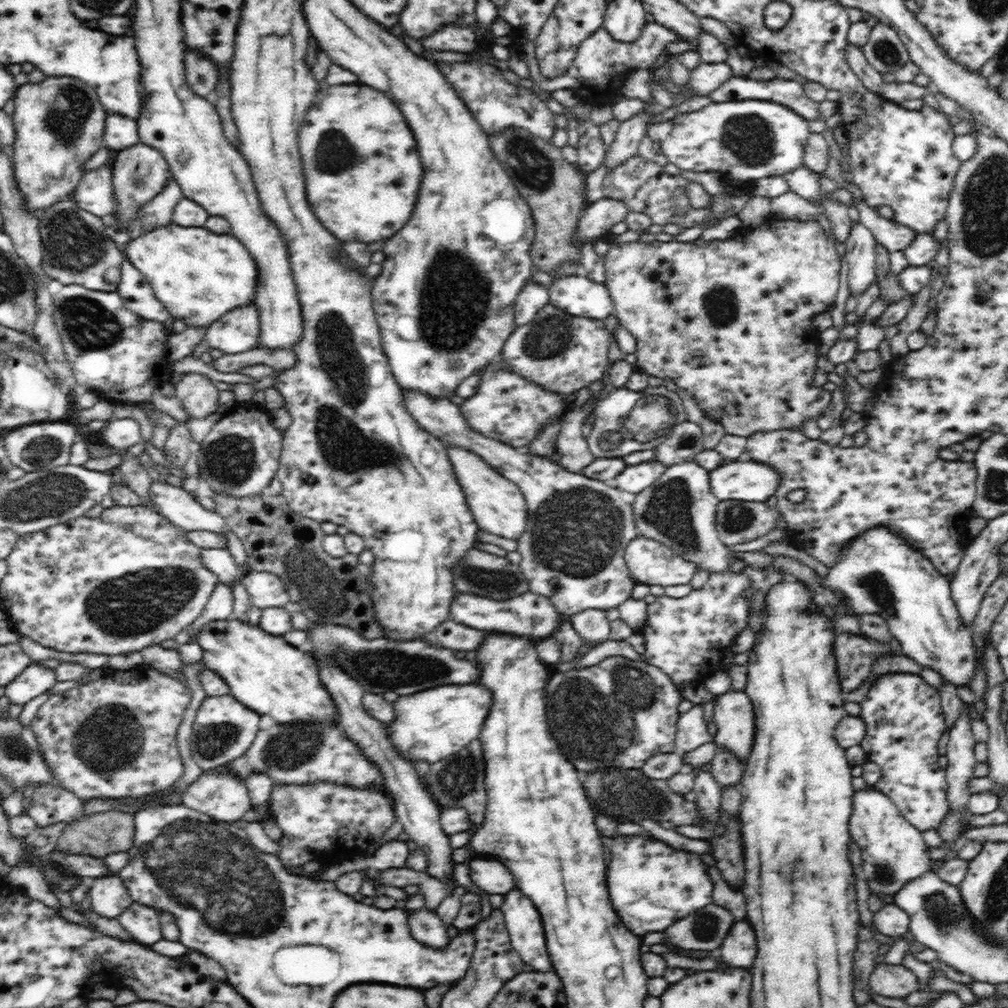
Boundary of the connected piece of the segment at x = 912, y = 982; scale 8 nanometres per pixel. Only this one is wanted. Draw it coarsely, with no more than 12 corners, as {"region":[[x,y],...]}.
{"region":[[877,964],[871,992],[904,999],[919,986],[902,965]]}

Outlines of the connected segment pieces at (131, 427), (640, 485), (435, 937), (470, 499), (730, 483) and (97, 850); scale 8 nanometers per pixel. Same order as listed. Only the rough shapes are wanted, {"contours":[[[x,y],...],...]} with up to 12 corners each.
{"contours":[[[112,418],[102,430],[111,453],[142,443],[132,418]],[[653,459],[624,467],[611,484],[636,496],[668,466]],[[412,910],[407,921],[414,940],[430,948],[450,942],[434,910]],[[470,450],[447,453],[477,528],[520,539],[520,488]],[[755,460],[711,470],[718,501],[765,502],[779,472]],[[84,814],[66,824],[55,850],[102,859],[128,852],[134,817]]]}

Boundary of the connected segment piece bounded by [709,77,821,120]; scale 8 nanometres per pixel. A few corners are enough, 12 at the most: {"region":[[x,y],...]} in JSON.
{"region":[[733,77],[709,97],[713,102],[768,100],[806,120],[819,102],[800,82]]}

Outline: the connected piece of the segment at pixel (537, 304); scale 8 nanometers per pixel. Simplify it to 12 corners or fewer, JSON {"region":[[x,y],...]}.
{"region":[[530,278],[515,300],[515,328],[549,304],[549,289]]}

